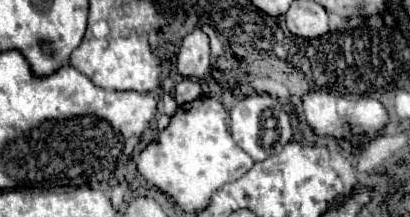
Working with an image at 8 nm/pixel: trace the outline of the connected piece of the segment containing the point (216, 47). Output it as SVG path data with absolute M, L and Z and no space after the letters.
M200 25L202 31L206 31L210 39L210 49L211 49L211 67L215 65L217 58L223 53L223 46L216 35L216 31L210 25Z

